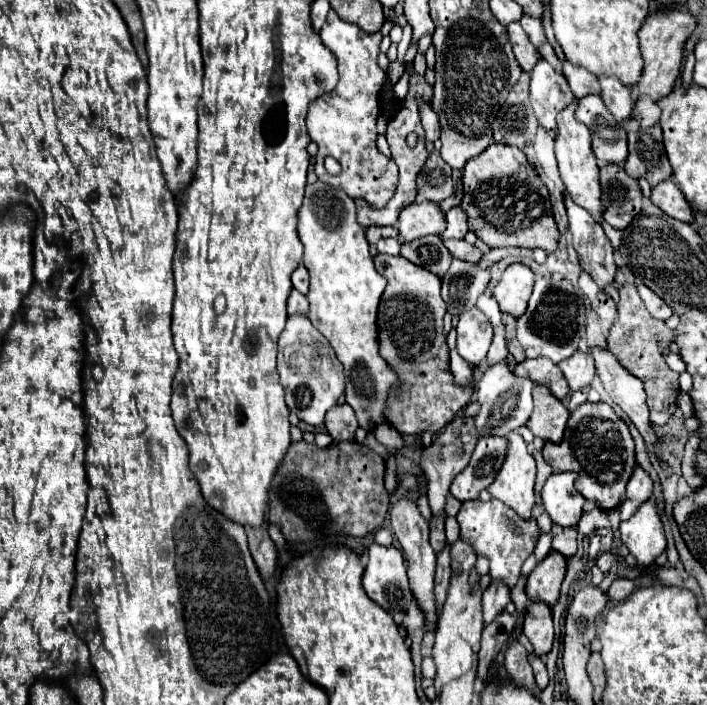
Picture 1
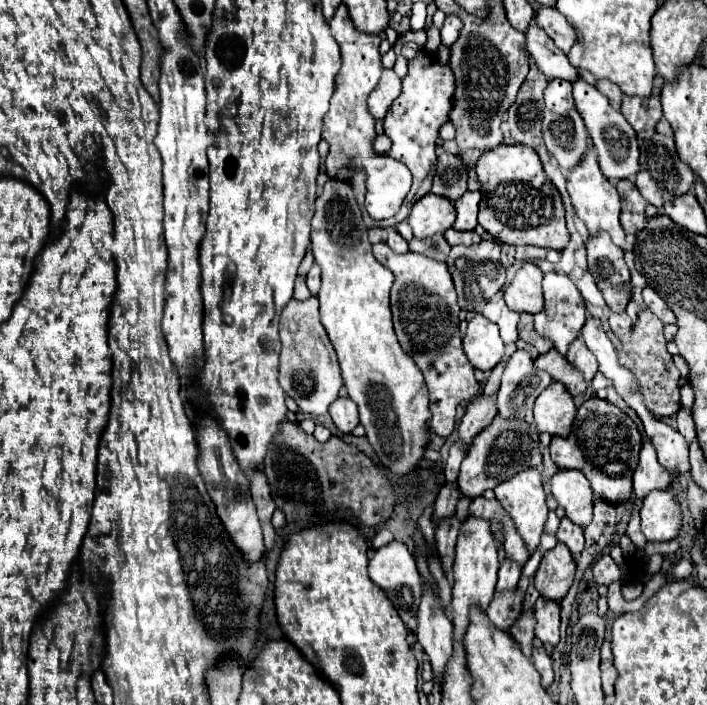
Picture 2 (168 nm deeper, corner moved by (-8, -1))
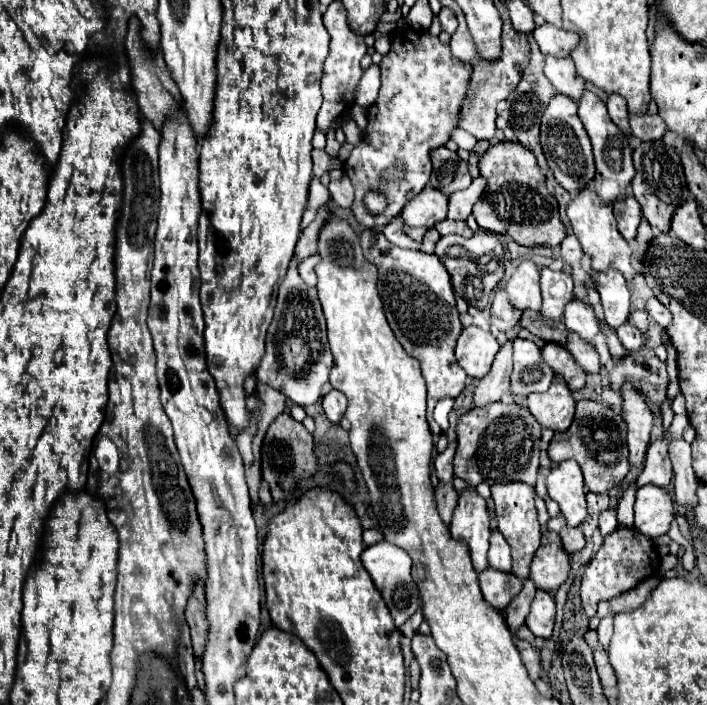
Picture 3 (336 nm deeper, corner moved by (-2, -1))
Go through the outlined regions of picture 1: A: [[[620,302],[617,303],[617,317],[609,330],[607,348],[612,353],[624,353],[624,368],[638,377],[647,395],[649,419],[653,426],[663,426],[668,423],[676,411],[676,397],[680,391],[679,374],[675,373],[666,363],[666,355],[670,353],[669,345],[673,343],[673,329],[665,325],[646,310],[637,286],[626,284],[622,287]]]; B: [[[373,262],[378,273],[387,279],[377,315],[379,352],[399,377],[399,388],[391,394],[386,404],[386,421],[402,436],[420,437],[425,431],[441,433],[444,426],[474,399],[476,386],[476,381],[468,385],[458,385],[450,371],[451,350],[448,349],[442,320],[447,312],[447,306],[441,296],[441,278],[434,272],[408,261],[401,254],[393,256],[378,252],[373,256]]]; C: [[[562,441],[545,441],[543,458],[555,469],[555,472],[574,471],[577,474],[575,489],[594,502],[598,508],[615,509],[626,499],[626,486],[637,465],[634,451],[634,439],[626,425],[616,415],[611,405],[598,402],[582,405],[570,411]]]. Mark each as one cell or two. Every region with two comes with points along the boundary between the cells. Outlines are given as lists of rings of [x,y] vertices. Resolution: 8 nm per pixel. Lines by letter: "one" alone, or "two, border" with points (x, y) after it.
A: one
B: one
C: one

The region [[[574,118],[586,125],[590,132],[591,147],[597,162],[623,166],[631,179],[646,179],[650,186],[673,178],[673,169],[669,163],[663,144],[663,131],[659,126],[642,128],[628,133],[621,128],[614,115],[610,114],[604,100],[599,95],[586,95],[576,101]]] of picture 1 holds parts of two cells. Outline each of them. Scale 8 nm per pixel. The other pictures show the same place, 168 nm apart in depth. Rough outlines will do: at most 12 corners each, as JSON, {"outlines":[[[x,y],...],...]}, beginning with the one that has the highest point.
{"outlines":[[[599,95],[576,101],[597,162],[623,166],[627,132]],[[659,126],[627,134],[623,164],[650,186],[673,178]]]}

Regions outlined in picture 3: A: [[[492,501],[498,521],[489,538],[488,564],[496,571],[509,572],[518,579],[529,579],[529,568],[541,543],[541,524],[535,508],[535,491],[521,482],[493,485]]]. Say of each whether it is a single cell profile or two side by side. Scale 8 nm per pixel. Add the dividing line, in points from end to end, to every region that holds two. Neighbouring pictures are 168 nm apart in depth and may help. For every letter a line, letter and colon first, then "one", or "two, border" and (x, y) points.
A: two, border (497, 528), (510, 548), (511, 572)

